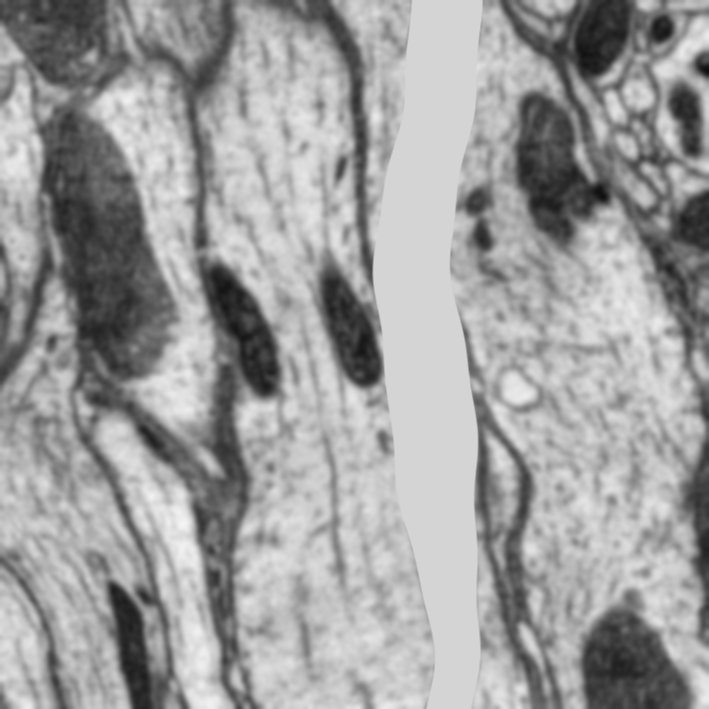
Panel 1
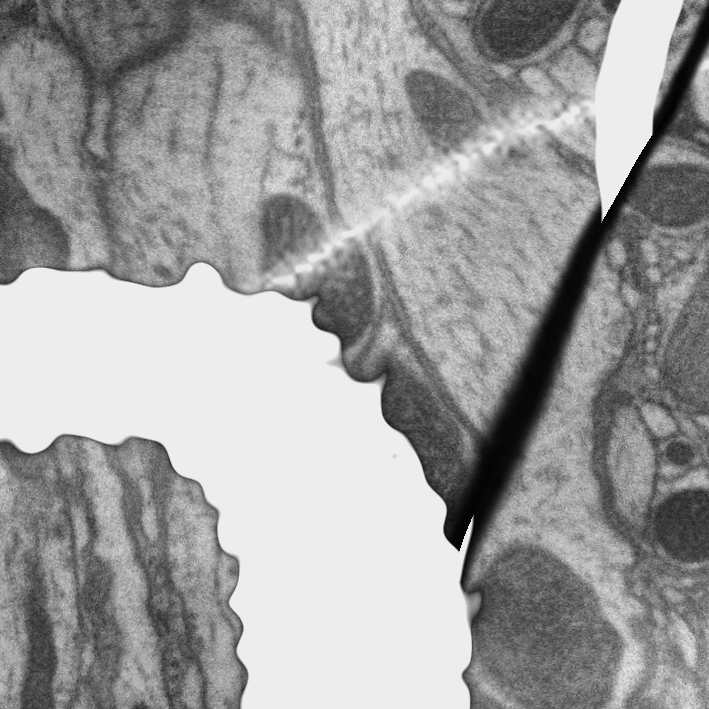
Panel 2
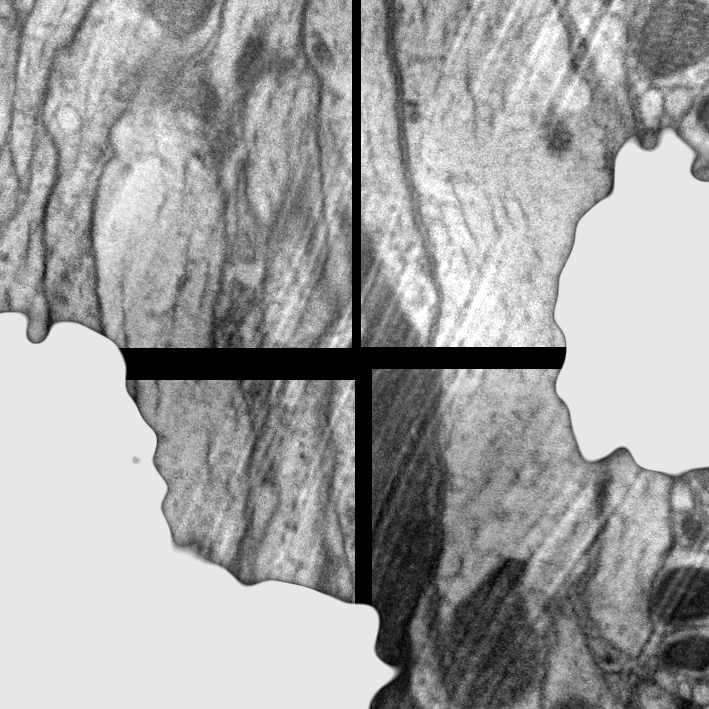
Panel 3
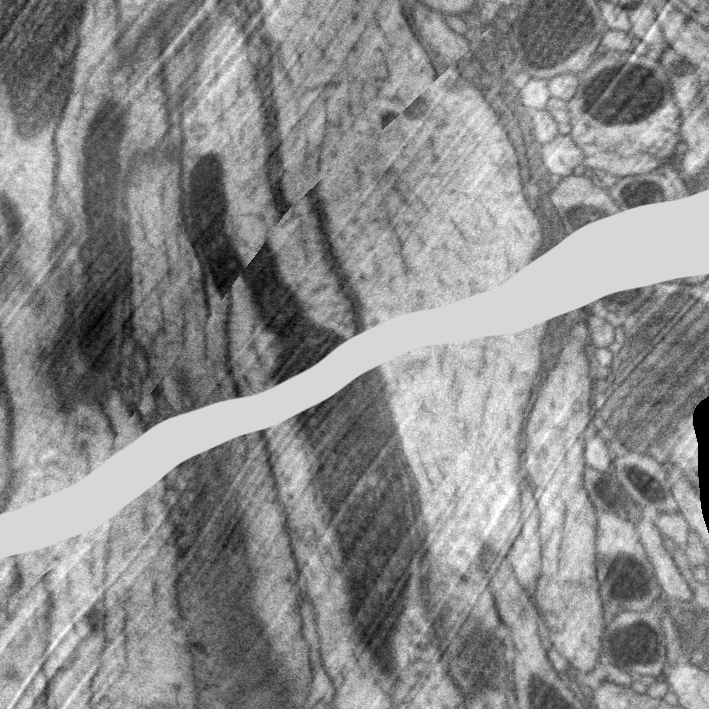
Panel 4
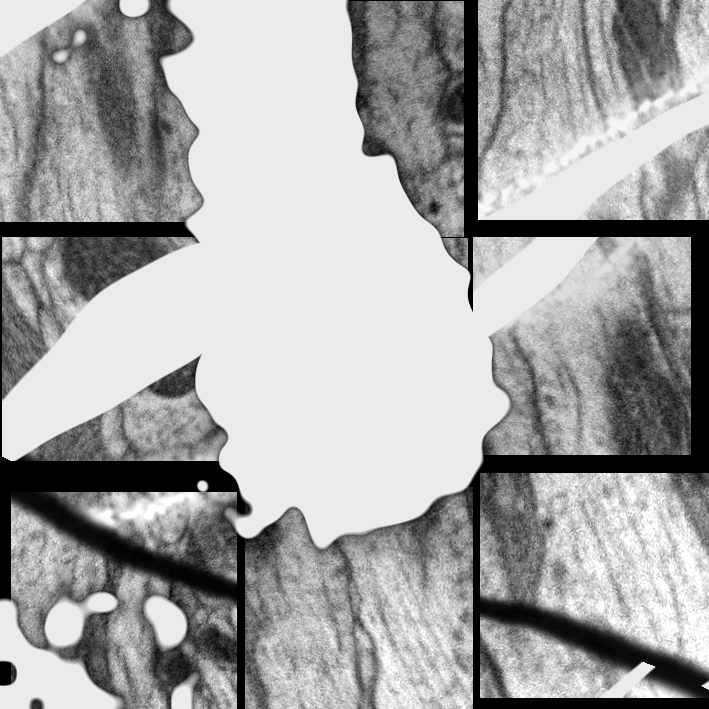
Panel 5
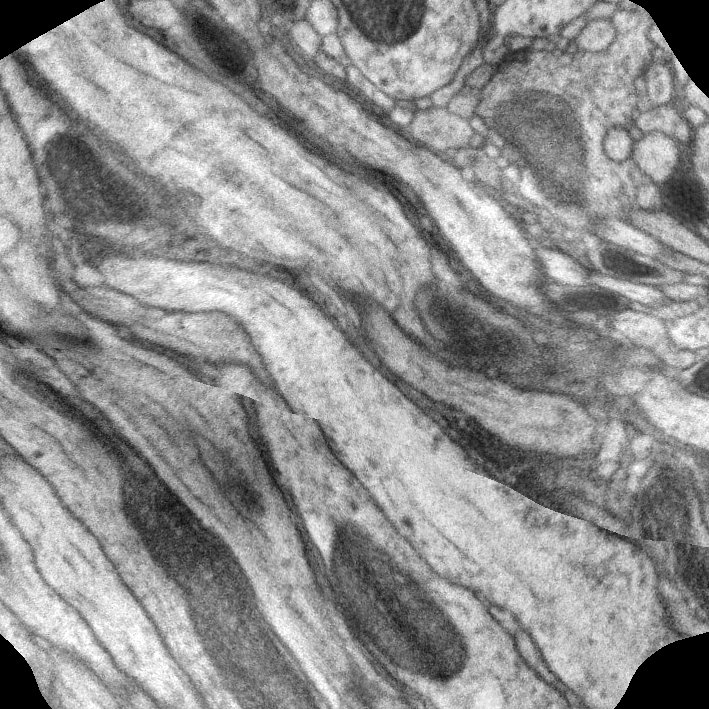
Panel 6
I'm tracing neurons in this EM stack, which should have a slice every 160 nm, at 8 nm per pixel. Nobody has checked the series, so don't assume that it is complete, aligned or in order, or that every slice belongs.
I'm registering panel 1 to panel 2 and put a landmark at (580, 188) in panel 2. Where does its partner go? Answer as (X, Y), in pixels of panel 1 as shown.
(613, 215)

